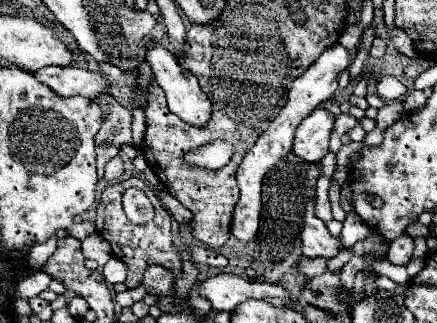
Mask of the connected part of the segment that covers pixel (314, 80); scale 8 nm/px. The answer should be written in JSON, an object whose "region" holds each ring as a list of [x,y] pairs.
{"region":[[[336,43],[336,47],[328,47],[328,51],[324,51],[324,55],[320,55],[320,59],[316,59],[316,63],[312,63],[312,67],[308,67],[308,71],[304,71],[304,75],[300,75],[300,79],[294,81],[290,93],[288,93],[286,105],[282,107],[278,117],[270,123],[270,127],[258,137],[254,147],[242,159],[238,171],[236,171],[236,181],[238,181],[238,187],[240,187],[240,201],[234,207],[232,225],[230,225],[230,233],[238,241],[250,243],[258,233],[260,213],[262,213],[262,181],[264,181],[266,171],[270,167],[274,167],[276,163],[280,163],[282,157],[286,157],[292,151],[292,141],[294,141],[296,127],[302,123],[304,117],[310,115],[312,109],[320,107],[324,101],[328,101],[336,93],[338,75],[348,65],[350,65],[350,55],[340,43]]]}

